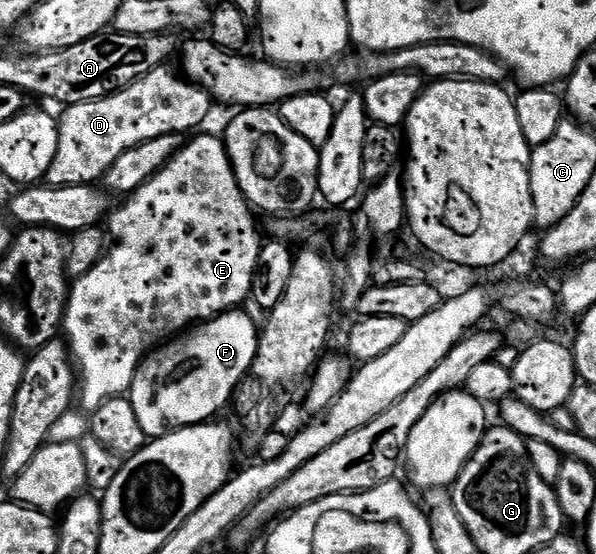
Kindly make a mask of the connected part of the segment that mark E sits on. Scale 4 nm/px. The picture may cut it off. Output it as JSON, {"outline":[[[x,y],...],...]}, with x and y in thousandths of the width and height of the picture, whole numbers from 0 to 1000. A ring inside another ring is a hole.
{"outline":[[[322,245],[319,249],[322,255],[315,253],[307,267],[297,271],[230,347],[218,350],[208,361],[213,365],[195,384],[191,379],[178,394],[176,421],[183,430],[183,440],[178,444],[173,466],[163,475],[163,482],[156,482],[156,489],[124,502],[117,516],[104,599],[109,603],[112,626],[119,632],[119,648],[129,668],[129,724],[131,729],[141,731],[138,733],[141,740],[158,742],[183,720],[218,711],[227,671],[255,630],[322,592],[324,583],[354,579],[359,572],[369,572],[372,565],[399,560],[419,538],[424,496],[431,489],[431,468],[445,440],[443,430],[435,430],[435,406],[428,401],[430,386],[398,330],[398,316],[388,300],[379,260],[369,249],[366,255],[361,247],[326,247]]]}

